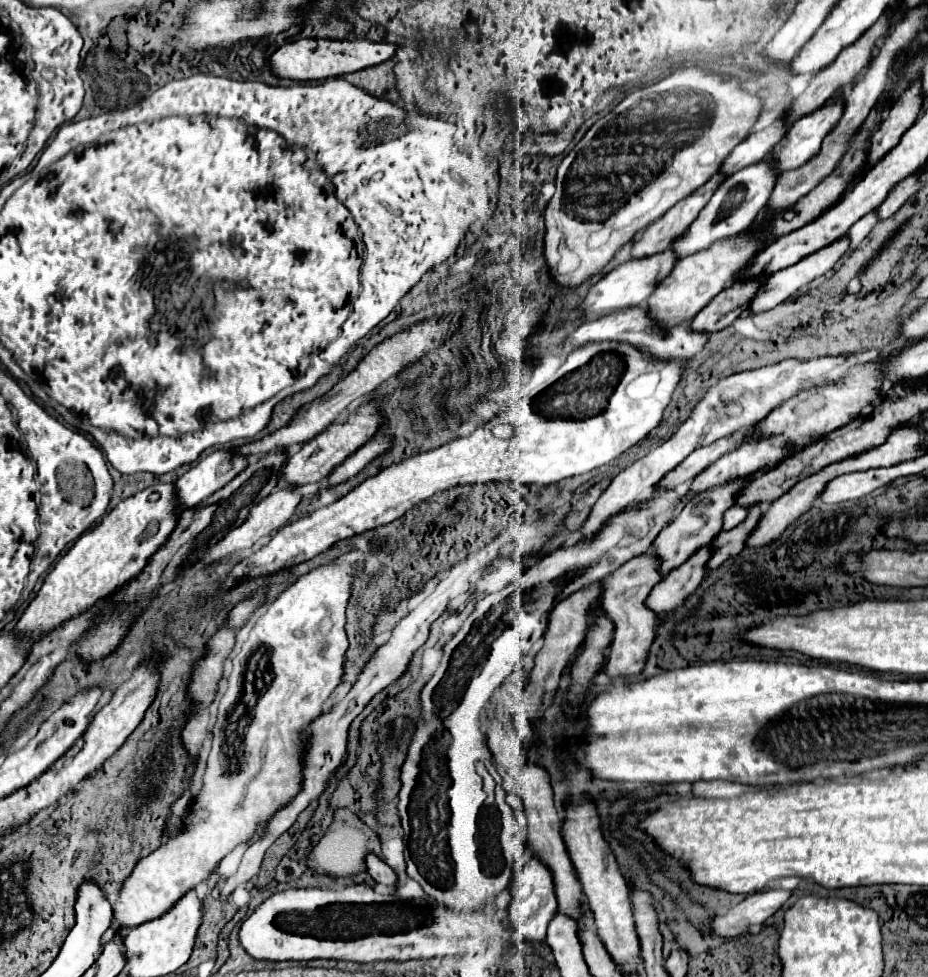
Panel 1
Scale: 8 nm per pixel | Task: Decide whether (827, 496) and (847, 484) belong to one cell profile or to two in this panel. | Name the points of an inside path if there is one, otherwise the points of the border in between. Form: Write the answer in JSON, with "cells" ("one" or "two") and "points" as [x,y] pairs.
{"cells":"one","points":[[837,492]]}

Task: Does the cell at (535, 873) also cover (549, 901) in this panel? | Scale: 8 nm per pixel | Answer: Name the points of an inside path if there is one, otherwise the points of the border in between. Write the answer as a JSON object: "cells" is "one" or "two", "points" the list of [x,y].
{"cells":"one","points":[[549,890]]}

